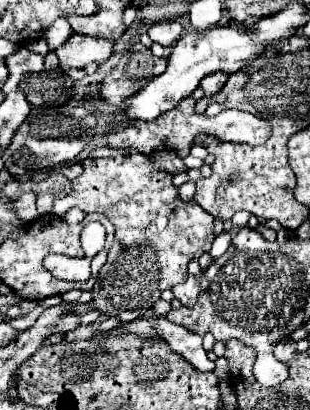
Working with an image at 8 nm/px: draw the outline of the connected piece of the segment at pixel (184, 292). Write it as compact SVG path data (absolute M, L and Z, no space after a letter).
M192 260L188 264L188 278L182 285L178 285L178 287L174 287L172 289L172 293L174 293L174 297L182 303L182 305L186 305L186 307L192 307L194 303L196 303L196 299L198 299L198 293L200 293L200 275L202 274L202 270L199 266L197 260Z

